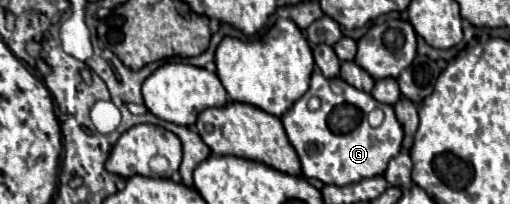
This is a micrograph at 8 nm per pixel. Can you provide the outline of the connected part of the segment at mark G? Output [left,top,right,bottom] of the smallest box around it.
[281,69,403,185]

